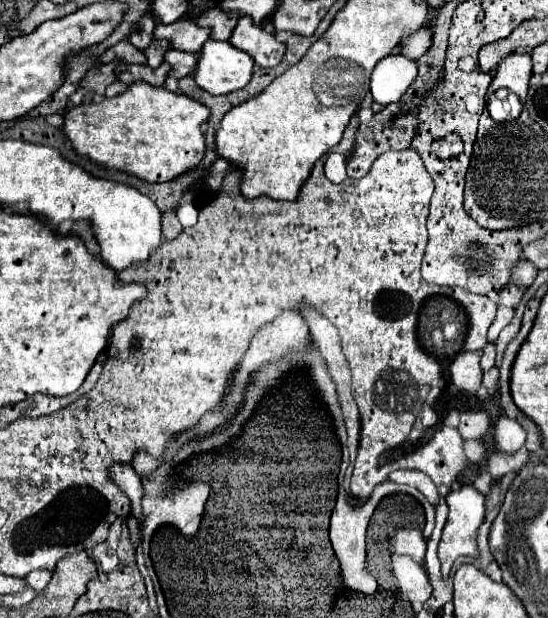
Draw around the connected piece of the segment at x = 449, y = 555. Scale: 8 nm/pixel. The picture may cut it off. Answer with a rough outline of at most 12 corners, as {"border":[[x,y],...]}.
{"border":[[471,485],[449,491],[439,541],[441,575],[461,555],[477,557],[485,495]]}

